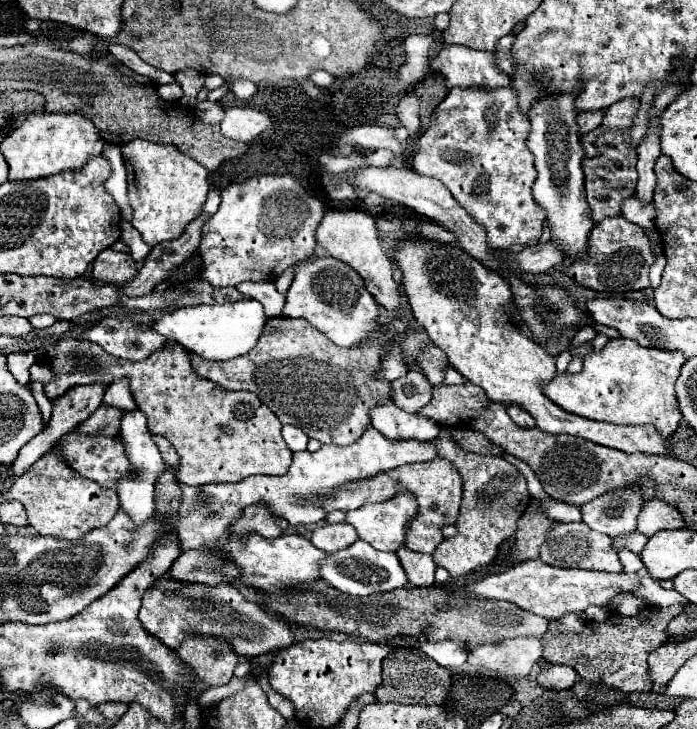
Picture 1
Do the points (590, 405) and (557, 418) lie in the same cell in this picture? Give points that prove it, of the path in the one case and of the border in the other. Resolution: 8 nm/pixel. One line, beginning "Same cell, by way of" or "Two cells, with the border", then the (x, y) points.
Two cells, with the border (553, 378), (549, 382), (543, 383), (541, 389), (543, 395), (553, 401), (555, 405), (569, 413), (581, 415), (581, 417), (587, 419), (624, 426)

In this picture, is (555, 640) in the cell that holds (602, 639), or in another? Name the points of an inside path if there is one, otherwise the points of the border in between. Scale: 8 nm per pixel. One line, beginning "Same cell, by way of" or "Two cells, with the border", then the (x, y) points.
Same cell, by way of (600, 636), (574, 643)

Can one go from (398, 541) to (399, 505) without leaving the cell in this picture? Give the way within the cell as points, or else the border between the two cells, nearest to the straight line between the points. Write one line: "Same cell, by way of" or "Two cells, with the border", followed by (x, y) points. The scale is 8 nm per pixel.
Same cell, by way of (395, 523)

